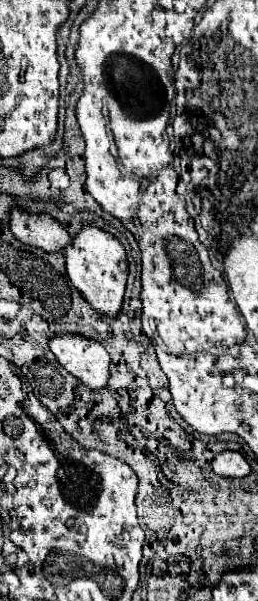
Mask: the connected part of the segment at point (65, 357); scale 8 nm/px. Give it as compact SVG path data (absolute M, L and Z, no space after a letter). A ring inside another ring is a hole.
M60 333L50 337L50 351L68 373L90 389L102 389L102 385L106 385L110 377L110 355L98 341L84 335Z

